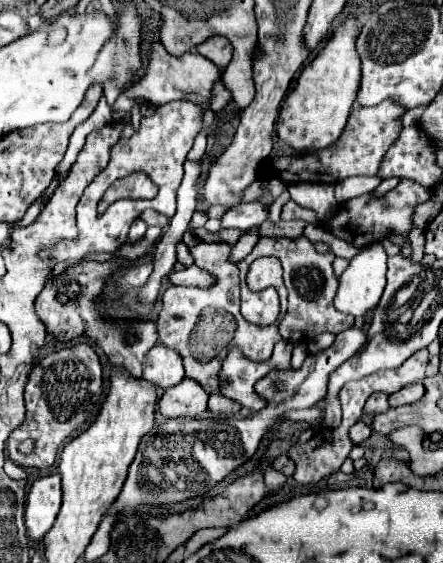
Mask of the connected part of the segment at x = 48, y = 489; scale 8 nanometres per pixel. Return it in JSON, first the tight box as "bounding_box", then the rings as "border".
{"bounding_box":[26,473,62,541],"border":[[[50,473],[46,477],[40,477],[32,483],[28,495],[26,495],[26,527],[28,537],[34,541],[40,541],[48,529],[52,527],[62,501],[62,485],[60,475]]]}

